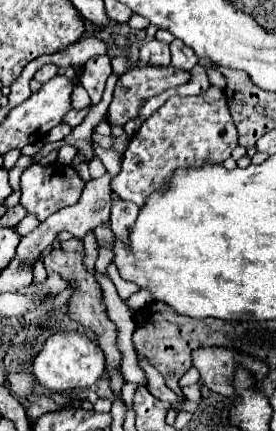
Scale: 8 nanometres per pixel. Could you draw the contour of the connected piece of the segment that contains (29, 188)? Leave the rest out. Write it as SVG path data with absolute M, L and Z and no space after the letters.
M52 163L52 165L30 165L24 173L22 173L22 195L20 195L20 205L38 217L38 221L44 221L48 219L50 215L54 215L56 211L60 211L62 207L68 207L68 205L74 205L80 197L84 189L84 181L80 179L80 175L68 167L68 165L58 165L58 163Z

